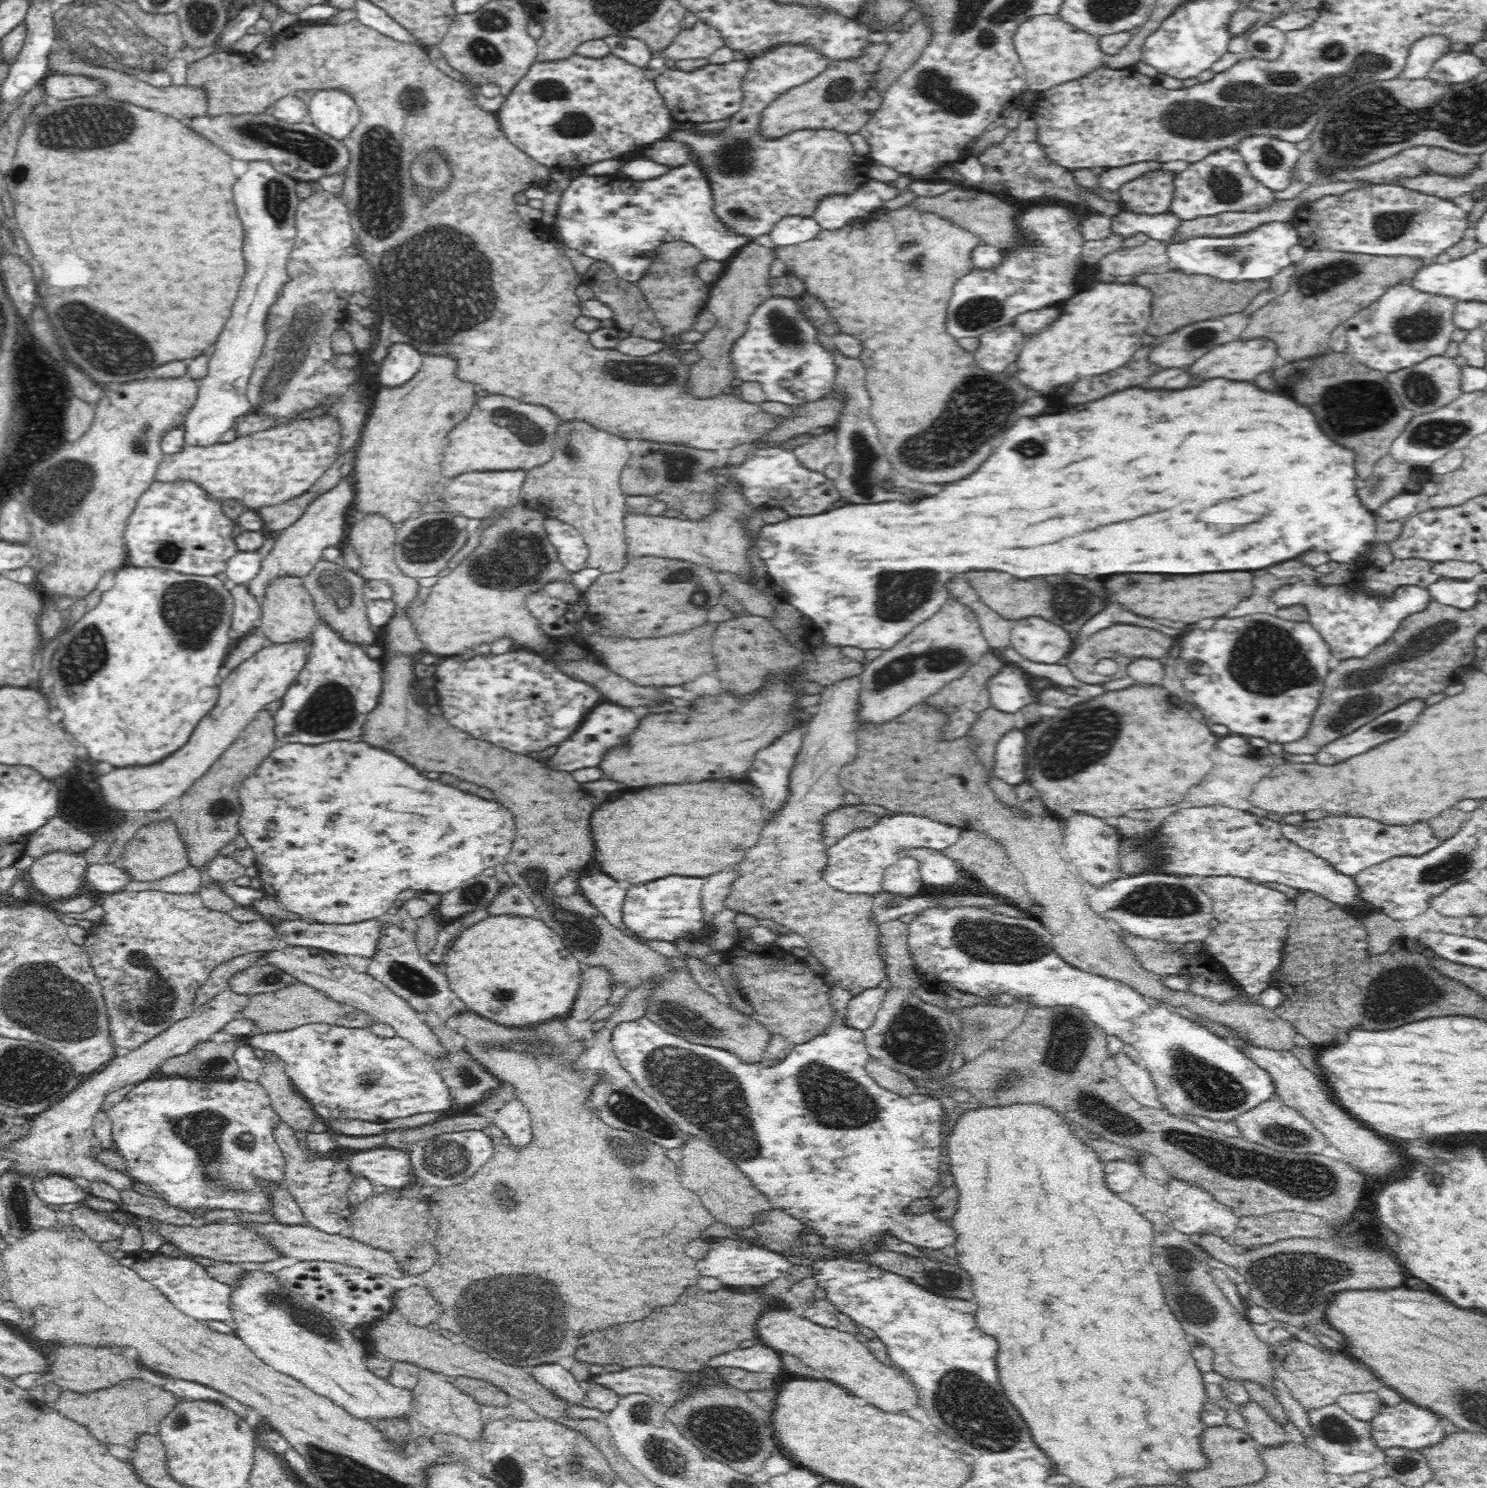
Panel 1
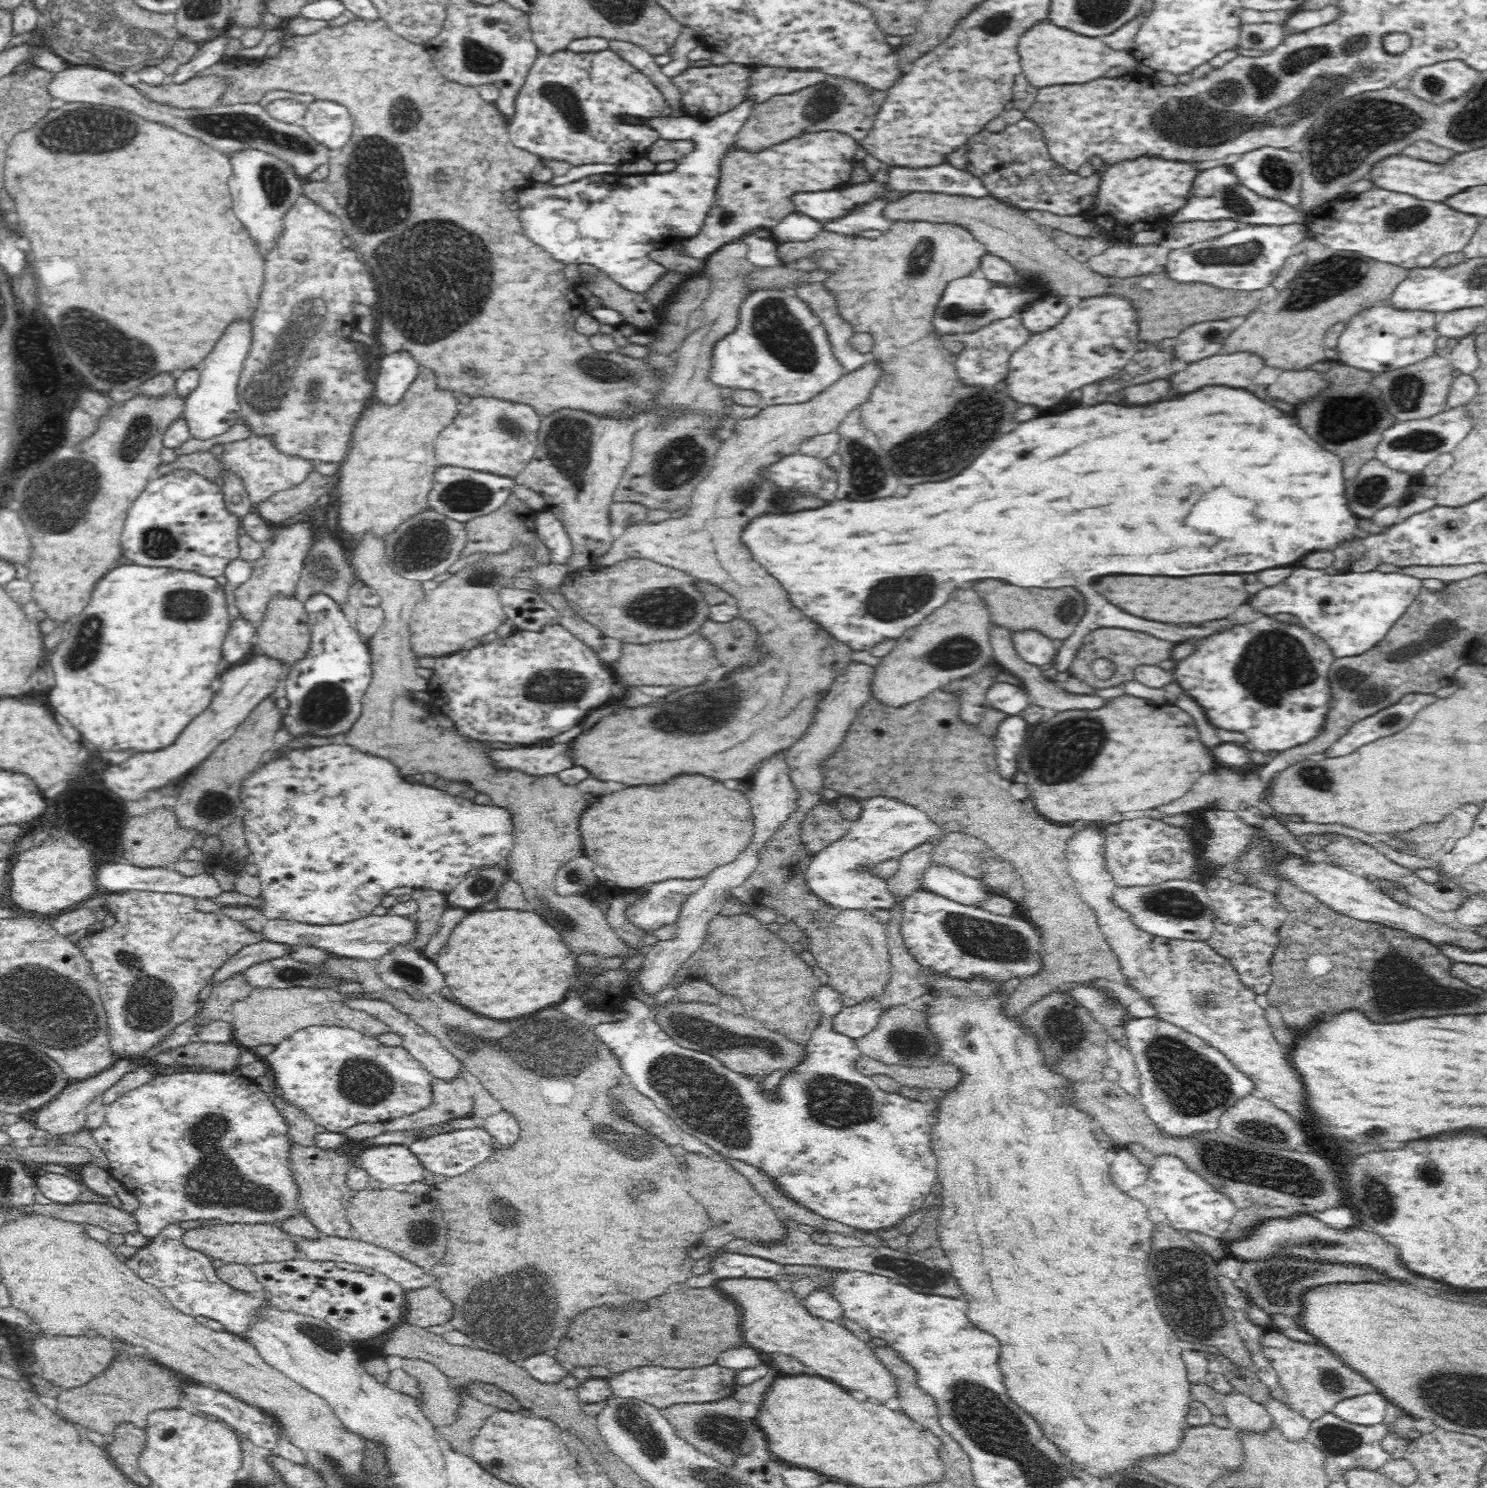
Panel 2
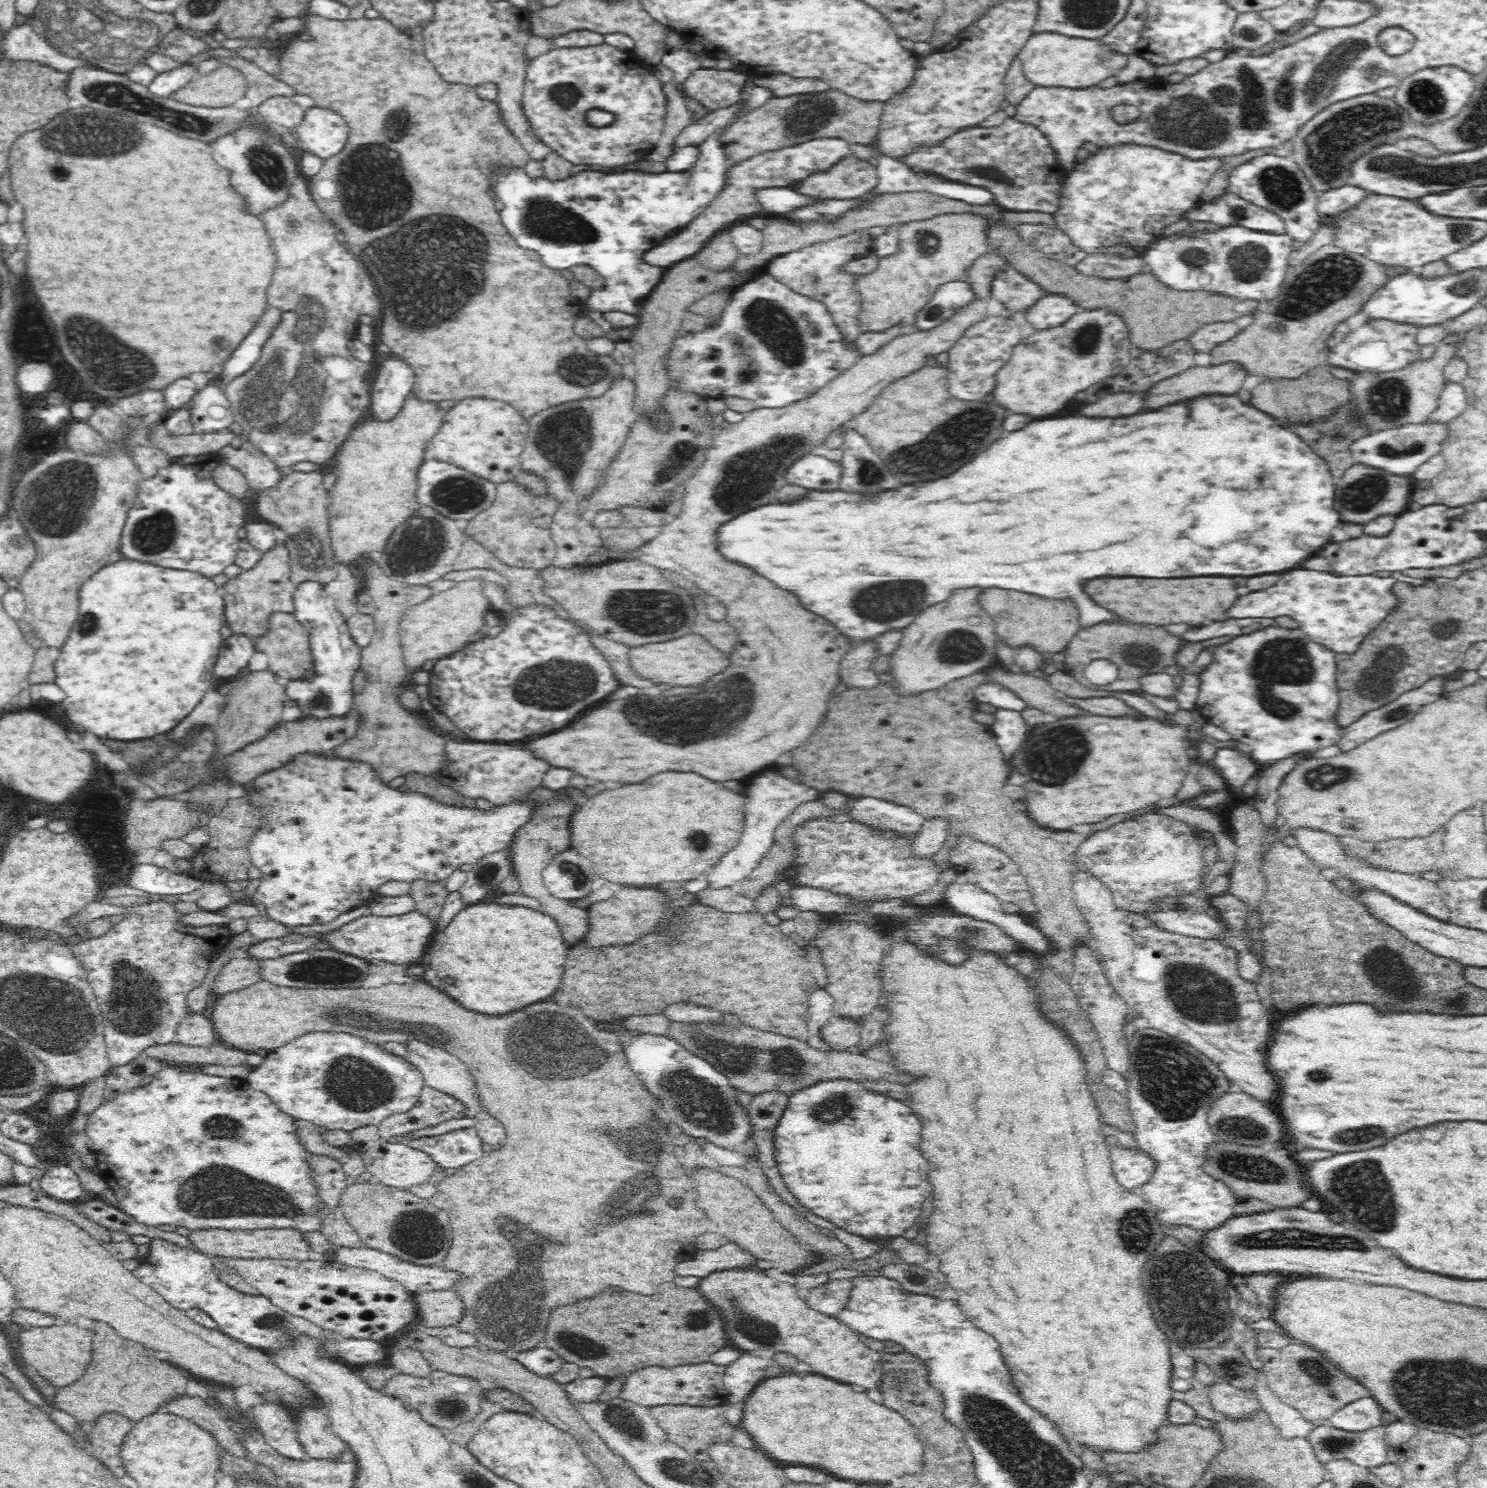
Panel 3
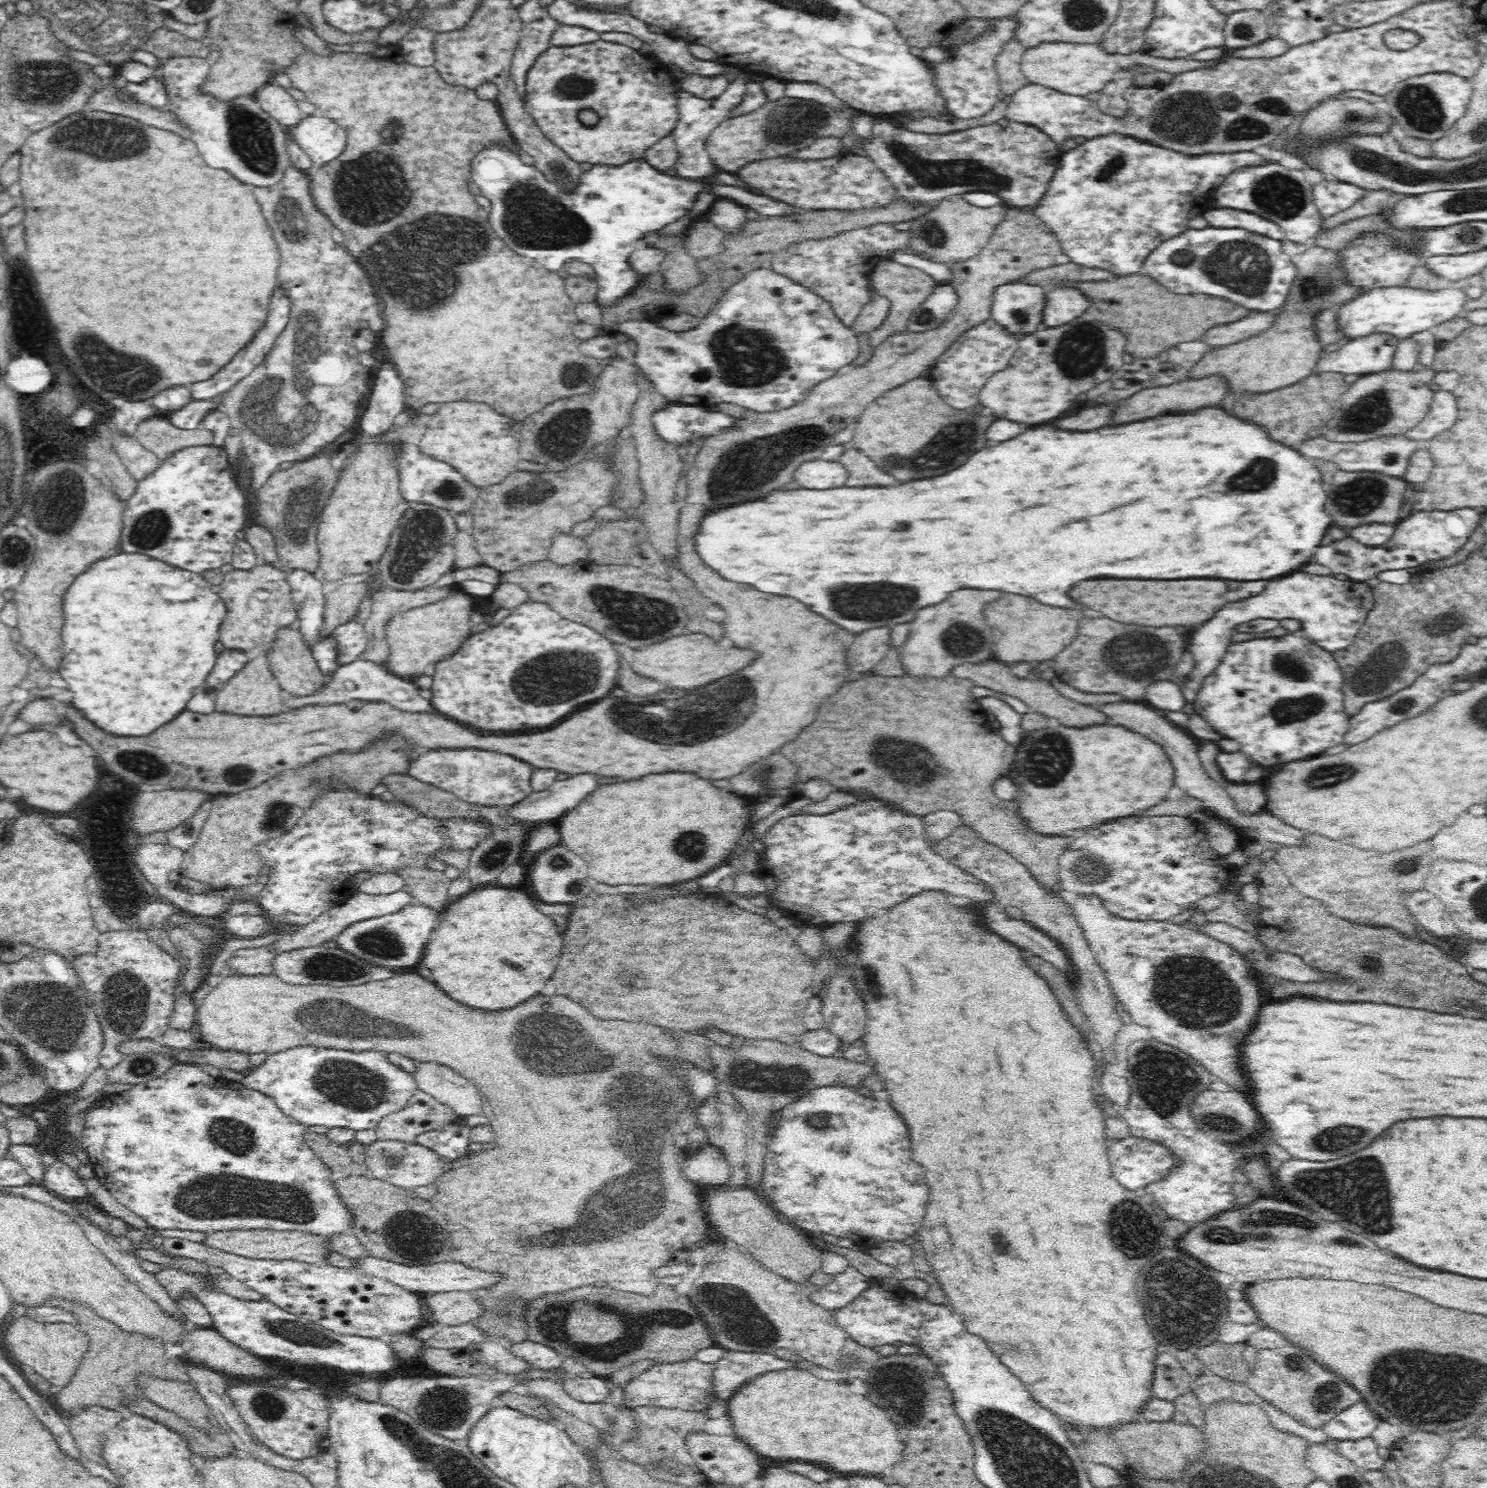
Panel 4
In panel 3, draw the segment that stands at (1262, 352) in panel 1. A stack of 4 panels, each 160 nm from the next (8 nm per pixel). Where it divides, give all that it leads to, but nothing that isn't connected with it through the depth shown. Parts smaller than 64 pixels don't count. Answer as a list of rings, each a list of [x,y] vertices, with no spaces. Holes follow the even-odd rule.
[[[1233,362],[1224,364],[1224,366],[1196,366],[1187,369],[1185,372],[1176,374],[1176,376],[1167,378],[1164,382],[1160,381],[1158,384],[1152,385],[1152,388],[1144,394],[1144,408],[1146,410],[1158,410],[1162,406],[1170,406],[1170,404],[1176,404],[1176,402],[1184,402],[1184,400],[1198,398],[1198,396],[1208,396],[1208,394],[1232,396],[1243,385],[1247,376],[1246,371]]]

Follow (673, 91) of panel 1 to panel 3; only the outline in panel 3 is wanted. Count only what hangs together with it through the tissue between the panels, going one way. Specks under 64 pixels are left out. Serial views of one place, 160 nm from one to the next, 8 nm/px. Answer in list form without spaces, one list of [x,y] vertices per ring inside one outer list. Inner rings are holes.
[[[700,68],[684,82],[684,91],[712,112],[741,100],[739,90],[747,74],[739,69]]]

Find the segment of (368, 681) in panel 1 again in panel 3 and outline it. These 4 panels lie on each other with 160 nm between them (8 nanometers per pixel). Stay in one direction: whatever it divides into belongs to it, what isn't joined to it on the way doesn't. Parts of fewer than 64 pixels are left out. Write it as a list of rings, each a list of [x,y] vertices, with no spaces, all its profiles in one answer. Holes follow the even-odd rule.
[[[306,579],[299,582],[293,592],[293,605],[296,620],[302,623],[309,634],[316,676],[312,680],[301,680],[298,676],[290,675],[286,683],[286,694],[298,703],[302,716],[344,716],[353,706],[351,678],[354,671],[361,666],[359,654],[362,648],[358,648],[349,638],[344,617],[336,609],[334,600],[326,594],[326,587],[322,584]]]

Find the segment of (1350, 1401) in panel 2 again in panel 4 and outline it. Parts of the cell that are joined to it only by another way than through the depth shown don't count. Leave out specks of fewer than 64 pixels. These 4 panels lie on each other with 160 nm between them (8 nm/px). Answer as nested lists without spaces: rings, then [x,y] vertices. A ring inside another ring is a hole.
[[[1364,1402],[1353,1404],[1336,1414],[1323,1427],[1326,1436],[1338,1442],[1356,1441],[1368,1438],[1378,1426],[1380,1419]]]

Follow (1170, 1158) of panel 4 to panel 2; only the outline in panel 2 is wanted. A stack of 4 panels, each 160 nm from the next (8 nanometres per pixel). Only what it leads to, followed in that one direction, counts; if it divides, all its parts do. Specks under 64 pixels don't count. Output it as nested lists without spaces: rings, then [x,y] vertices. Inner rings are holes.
[[[1116,1148],[1116,1157],[1109,1167],[1112,1180],[1125,1193],[1140,1186],[1149,1176],[1148,1165],[1144,1165],[1126,1148]]]

